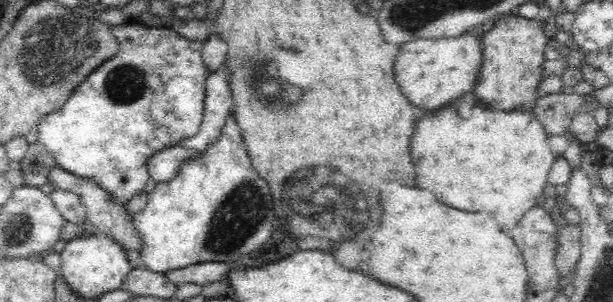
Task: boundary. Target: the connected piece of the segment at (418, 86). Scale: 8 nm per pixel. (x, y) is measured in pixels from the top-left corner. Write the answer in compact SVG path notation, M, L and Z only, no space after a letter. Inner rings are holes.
M472 33L438 40L412 40L399 47L394 76L410 104L420 108L420 114L425 114L474 91L483 61L482 50L481 41Z

